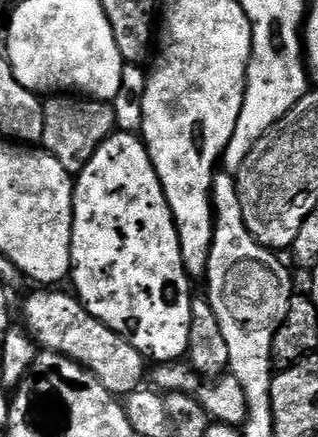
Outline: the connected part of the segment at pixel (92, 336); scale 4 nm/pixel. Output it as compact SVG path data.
M60 290L38 291L42 292L34 292L26 300L24 324L43 349L57 350L67 356L73 356L75 360L92 369L102 385L116 397L125 398L143 387L142 379L145 376L147 379L148 376L147 357L136 351L120 334L104 326L104 322L92 318L92 314L77 295L69 291L56 292Z

